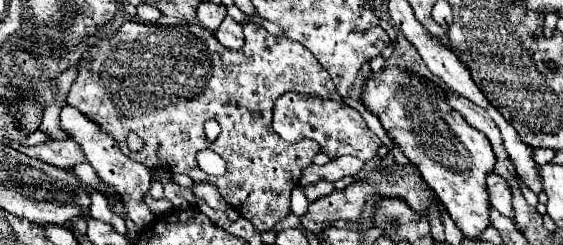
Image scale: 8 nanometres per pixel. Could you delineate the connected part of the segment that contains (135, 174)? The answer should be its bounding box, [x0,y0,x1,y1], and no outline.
[61,105,153,225]

